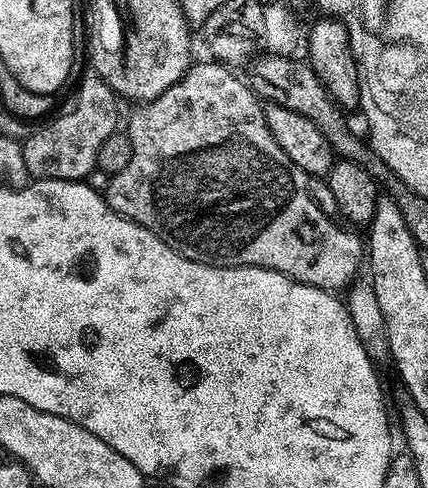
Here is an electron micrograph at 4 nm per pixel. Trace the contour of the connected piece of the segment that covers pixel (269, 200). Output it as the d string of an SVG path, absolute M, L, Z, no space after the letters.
M206 59L203 65L191 64L189 71L185 73L182 80L177 81L164 95L160 95L155 101L147 101L137 106L135 113L130 117L128 132L132 139L132 163L124 167L124 171L113 174L110 186L104 189L106 201L114 210L127 217L129 221L140 223L152 235L156 235L168 247L172 247L180 255L184 255L193 261L199 261L205 265L215 265L216 267L264 267L277 273L283 273L285 277L290 277L293 281L299 281L305 285L311 285L317 289L327 291L345 290L355 284L354 276L358 273L358 268L364 265L364 237L358 233L353 233L353 228L344 226L344 218L339 213L336 199L333 198L332 191L329 190L327 182L321 177L314 177L308 171L296 167L288 155L276 143L272 131L268 131L266 122L266 110L257 92L250 89L237 77L233 68L227 67L213 59Z

